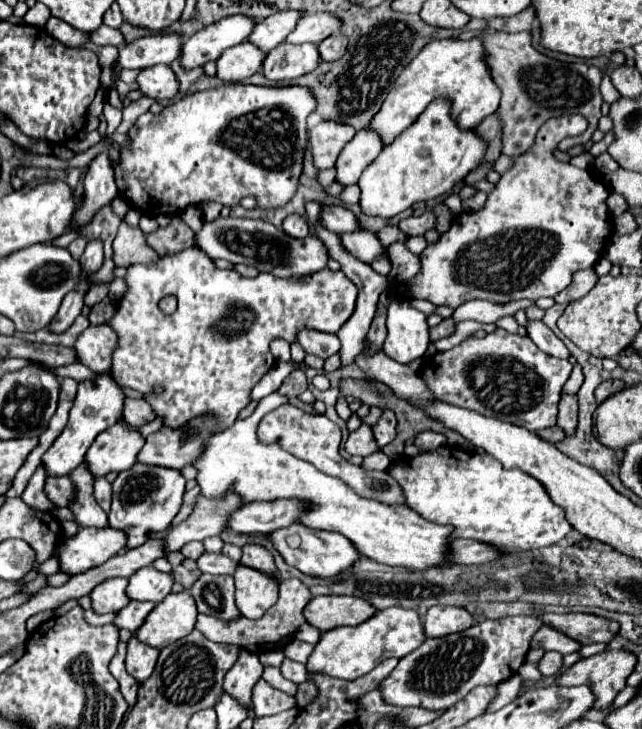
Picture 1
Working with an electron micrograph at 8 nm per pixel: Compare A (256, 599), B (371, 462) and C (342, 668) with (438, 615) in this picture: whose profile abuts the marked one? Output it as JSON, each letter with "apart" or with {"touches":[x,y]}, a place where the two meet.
{"A":"apart","B":"apart","C":{"touches":[423,627]}}

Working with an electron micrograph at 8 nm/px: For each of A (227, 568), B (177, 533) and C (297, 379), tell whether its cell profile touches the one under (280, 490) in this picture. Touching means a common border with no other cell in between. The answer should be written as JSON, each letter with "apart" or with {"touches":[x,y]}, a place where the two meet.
{"A":"apart","B":{"touches":[224,496]},"C":{"touches":[283,394]}}

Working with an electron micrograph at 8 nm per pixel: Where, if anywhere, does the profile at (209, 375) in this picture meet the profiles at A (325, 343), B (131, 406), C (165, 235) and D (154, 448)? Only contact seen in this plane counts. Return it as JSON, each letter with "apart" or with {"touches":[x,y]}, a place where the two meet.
{"A":{"touches":[314,329]},"B":{"touches":[150,406]},"C":{"touches":[176,252]},"D":{"touches":[193,419]}}

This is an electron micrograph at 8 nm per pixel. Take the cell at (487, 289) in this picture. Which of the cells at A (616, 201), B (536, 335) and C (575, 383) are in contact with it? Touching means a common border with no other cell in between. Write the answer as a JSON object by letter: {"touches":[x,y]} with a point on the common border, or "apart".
{"A":{"touches":[607,207]},"B":"apart","C":"apart"}

